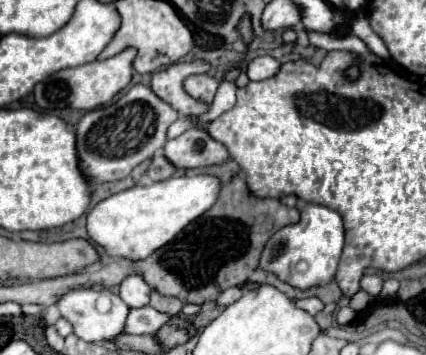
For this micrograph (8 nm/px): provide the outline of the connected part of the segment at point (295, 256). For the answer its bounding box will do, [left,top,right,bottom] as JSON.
[258,203,344,289]

